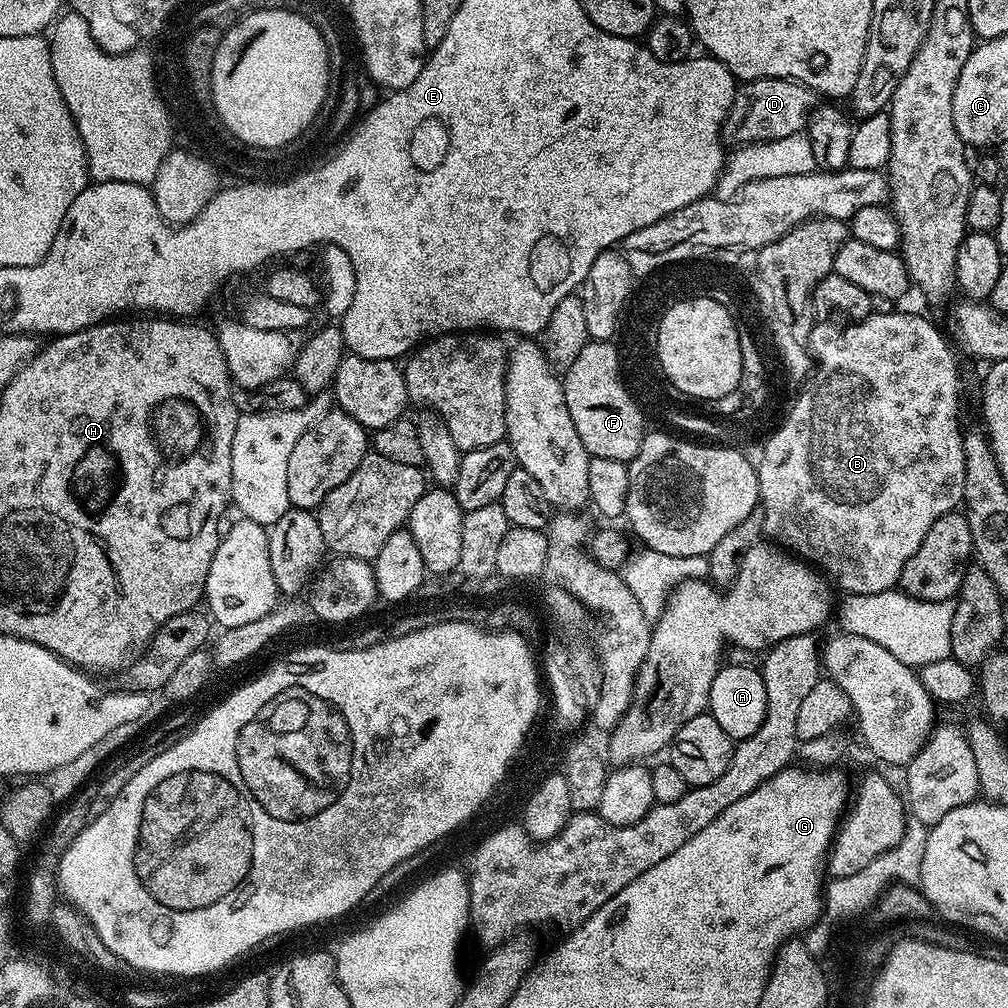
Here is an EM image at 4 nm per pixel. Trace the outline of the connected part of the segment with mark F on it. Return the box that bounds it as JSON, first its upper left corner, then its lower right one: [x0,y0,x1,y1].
[563,339,646,462]

